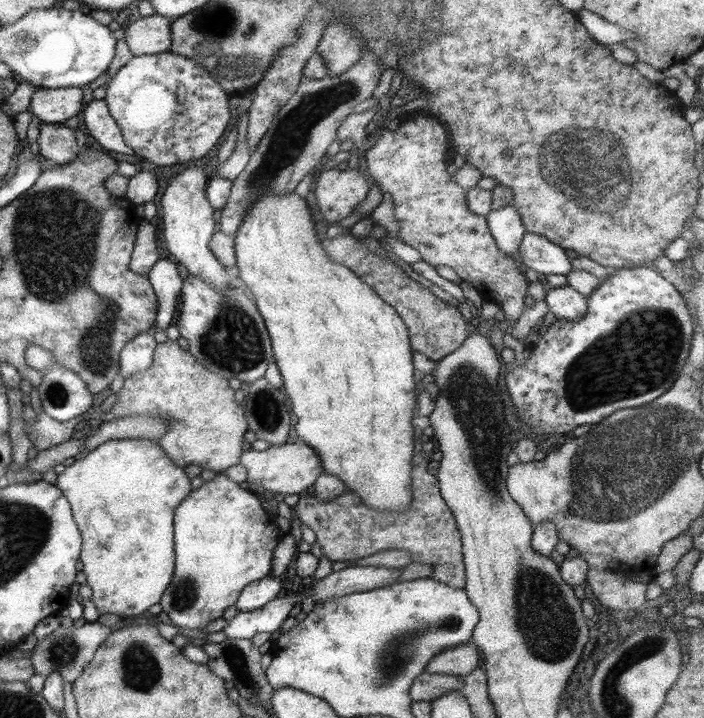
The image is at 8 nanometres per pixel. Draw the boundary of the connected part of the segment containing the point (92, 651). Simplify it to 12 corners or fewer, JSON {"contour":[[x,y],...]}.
{"contour":[[60,625],[32,650],[34,674],[76,680],[114,627]]}

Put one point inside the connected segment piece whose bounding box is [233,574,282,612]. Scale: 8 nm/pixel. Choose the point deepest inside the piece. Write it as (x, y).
(257, 594)

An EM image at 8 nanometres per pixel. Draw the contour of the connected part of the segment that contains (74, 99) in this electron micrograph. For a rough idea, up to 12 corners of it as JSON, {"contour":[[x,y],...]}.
{"contour":[[80,88],[38,89],[30,103],[42,123],[82,110]]}

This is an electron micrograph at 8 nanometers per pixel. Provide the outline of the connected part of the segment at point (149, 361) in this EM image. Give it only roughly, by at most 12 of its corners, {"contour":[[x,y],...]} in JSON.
{"contour":[[146,332],[128,341],[120,354],[126,379],[152,367],[155,338]]}

